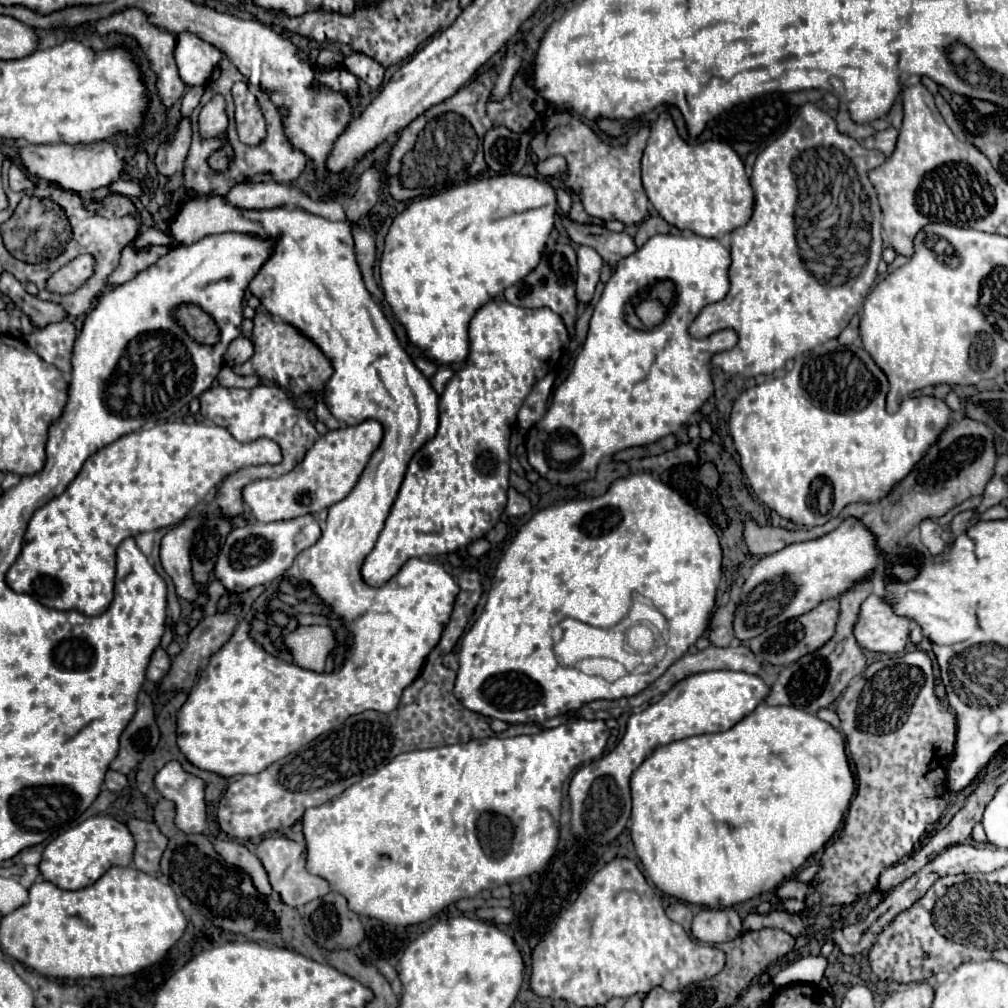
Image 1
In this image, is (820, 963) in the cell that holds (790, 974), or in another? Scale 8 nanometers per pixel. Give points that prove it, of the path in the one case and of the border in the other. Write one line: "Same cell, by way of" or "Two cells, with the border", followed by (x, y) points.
Same cell, by way of (805, 969)

